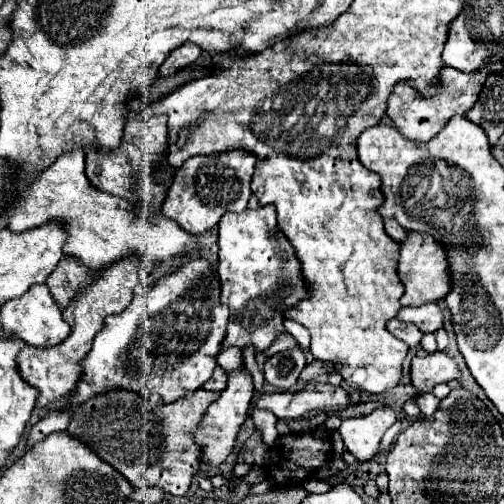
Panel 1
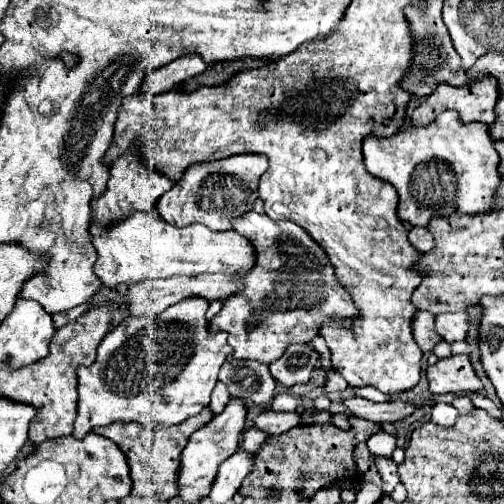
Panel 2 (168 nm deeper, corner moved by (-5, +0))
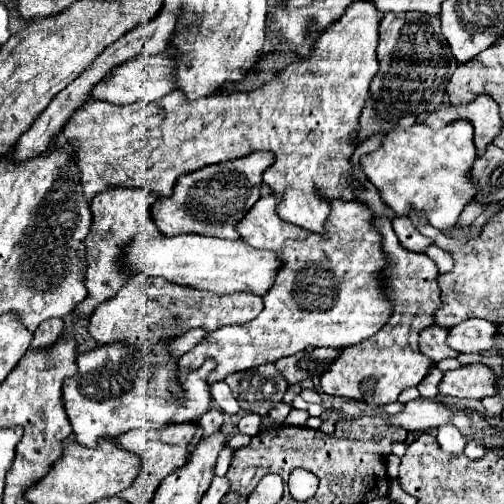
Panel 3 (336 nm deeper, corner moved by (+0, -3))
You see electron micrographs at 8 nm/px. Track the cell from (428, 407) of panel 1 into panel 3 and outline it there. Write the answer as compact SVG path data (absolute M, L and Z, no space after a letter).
M446 422L444 426L440 426L436 438L438 438L438 444L442 446L442 450L446 450L450 454L460 454L466 446L464 436L460 434L460 430L452 422Z

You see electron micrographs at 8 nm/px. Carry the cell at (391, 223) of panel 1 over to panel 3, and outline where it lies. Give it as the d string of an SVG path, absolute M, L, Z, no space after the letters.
M430 244L430 246L424 250L424 254L436 262L436 266L438 266L440 272L450 272L450 270L452 270L452 264L454 264L454 262L452 262L450 254L444 252L444 250L440 250L438 246Z

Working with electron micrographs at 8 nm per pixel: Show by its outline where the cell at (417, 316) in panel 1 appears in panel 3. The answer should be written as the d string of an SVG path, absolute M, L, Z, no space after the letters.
M468 318L448 328L448 346L458 352L484 352L494 346L496 326L482 318Z

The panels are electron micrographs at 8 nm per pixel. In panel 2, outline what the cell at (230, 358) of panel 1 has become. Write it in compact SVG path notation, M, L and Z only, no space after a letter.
M231 359L223 363L219 381L223 381L233 397L251 401L255 405L267 405L275 393L275 377L269 365L259 361L239 361Z

